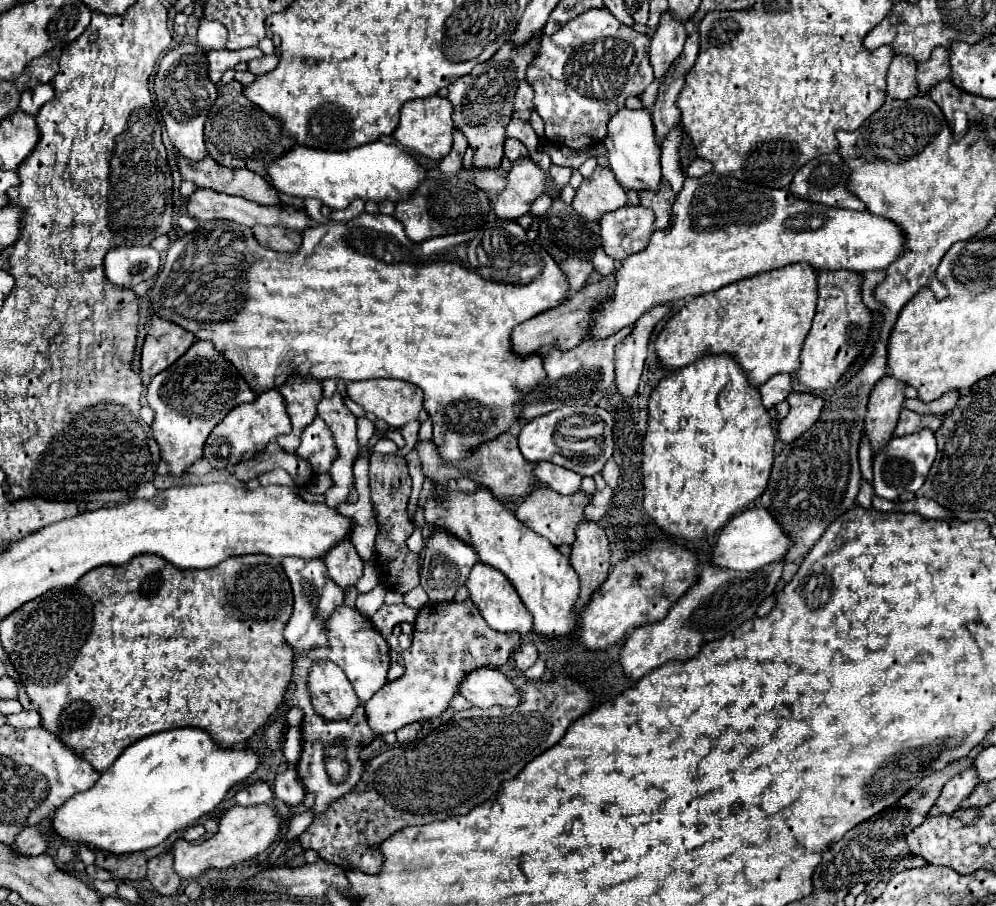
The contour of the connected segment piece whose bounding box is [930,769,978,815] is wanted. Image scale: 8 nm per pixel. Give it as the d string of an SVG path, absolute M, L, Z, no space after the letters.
M968 769L968 771L964 771L964 773L958 773L956 777L952 777L952 779L944 785L944 789L942 789L936 805L930 809L930 813L932 813L932 815L952 813L952 811L958 809L960 803L974 791L976 785L978 785L978 781L976 781L976 769Z

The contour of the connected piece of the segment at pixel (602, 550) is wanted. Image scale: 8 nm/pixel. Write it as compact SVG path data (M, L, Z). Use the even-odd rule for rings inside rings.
M584 521L576 529L576 541L570 553L570 565L580 577L582 593L576 611L584 611L594 591L608 579L610 573L610 545L604 529L598 523Z

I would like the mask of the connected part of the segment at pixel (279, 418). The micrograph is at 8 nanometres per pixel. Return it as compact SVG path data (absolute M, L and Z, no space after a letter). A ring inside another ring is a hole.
M270 389L268 393L260 393L252 405L240 405L220 421L216 429L212 429L212 437L208 437L208 445L204 445L204 457L210 459L214 467L220 467L224 461L224 441L230 445L228 461L232 465L246 461L248 457L256 455L260 449L264 449L270 441L274 441L278 435L290 433L290 421L286 413L286 401L280 395L278 389Z

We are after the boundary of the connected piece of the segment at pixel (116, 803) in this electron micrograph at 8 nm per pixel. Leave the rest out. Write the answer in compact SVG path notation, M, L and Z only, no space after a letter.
M198 727L160 731L136 741L132 747L126 747L114 765L100 775L94 787L76 793L60 809L56 809L54 829L66 839L74 839L76 843L86 843L92 849L110 851L116 855L146 851L160 845L170 833L188 829L200 817L210 815L222 803L230 787L246 781L260 767L260 763L262 755L256 749L220 747L206 731Z

